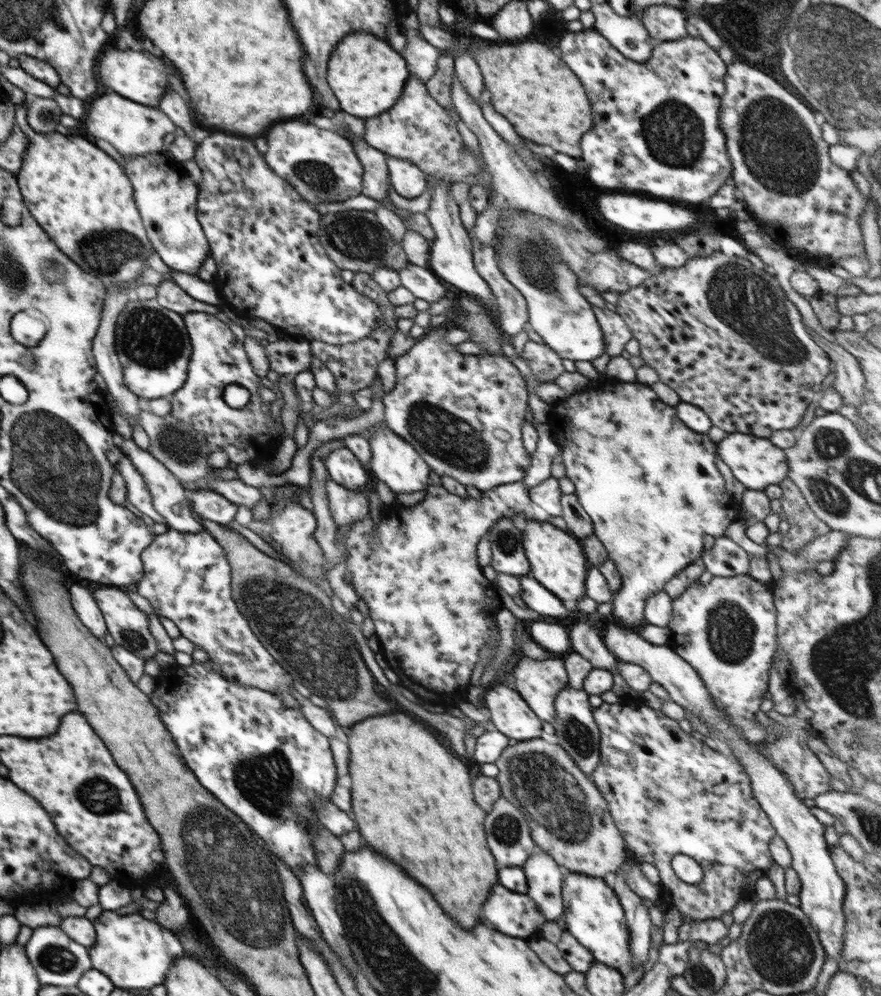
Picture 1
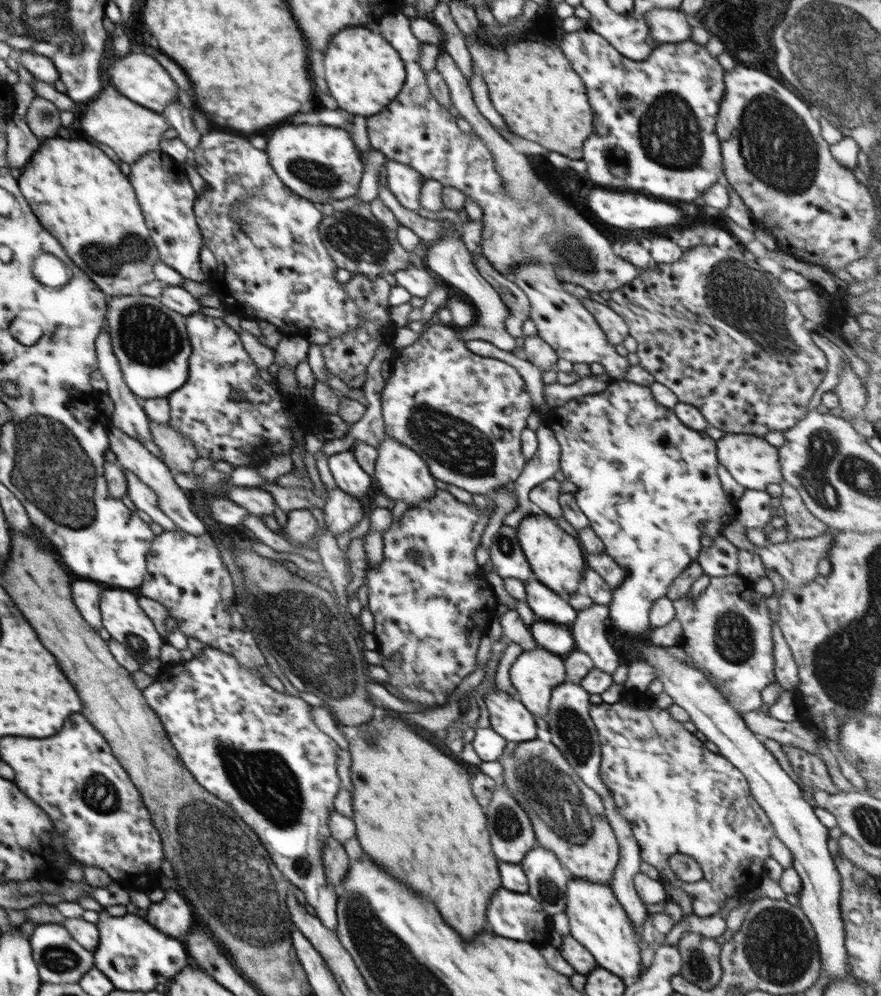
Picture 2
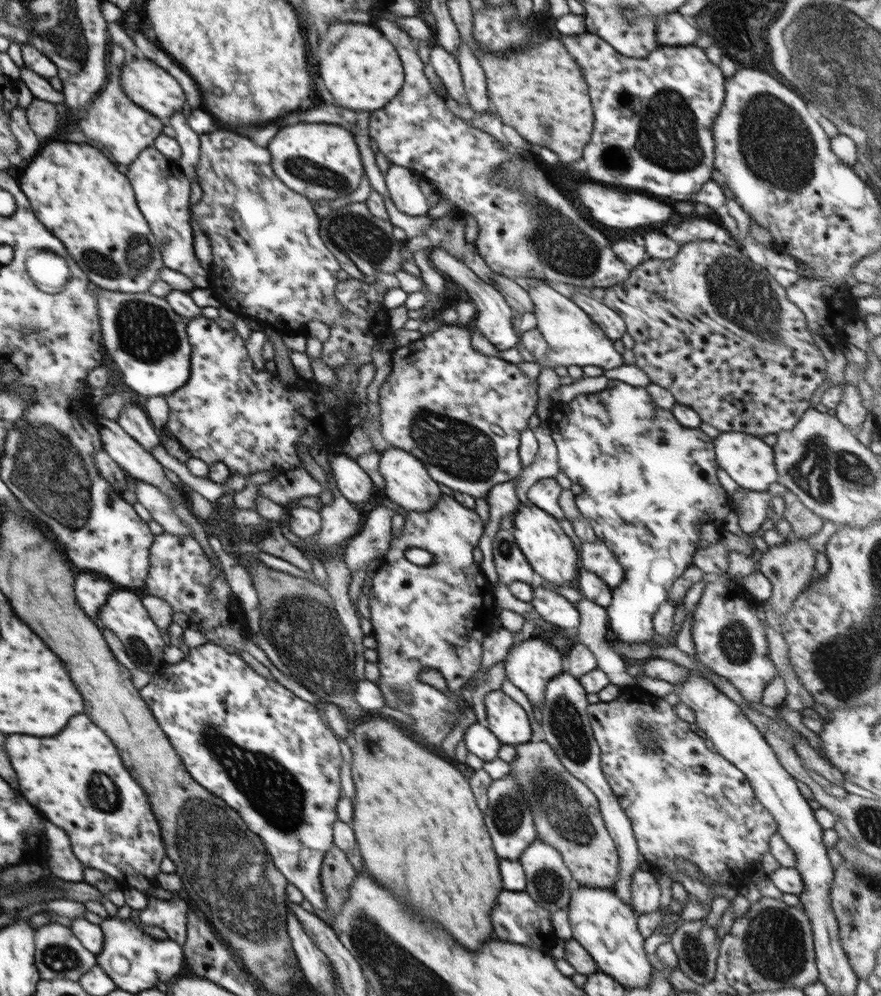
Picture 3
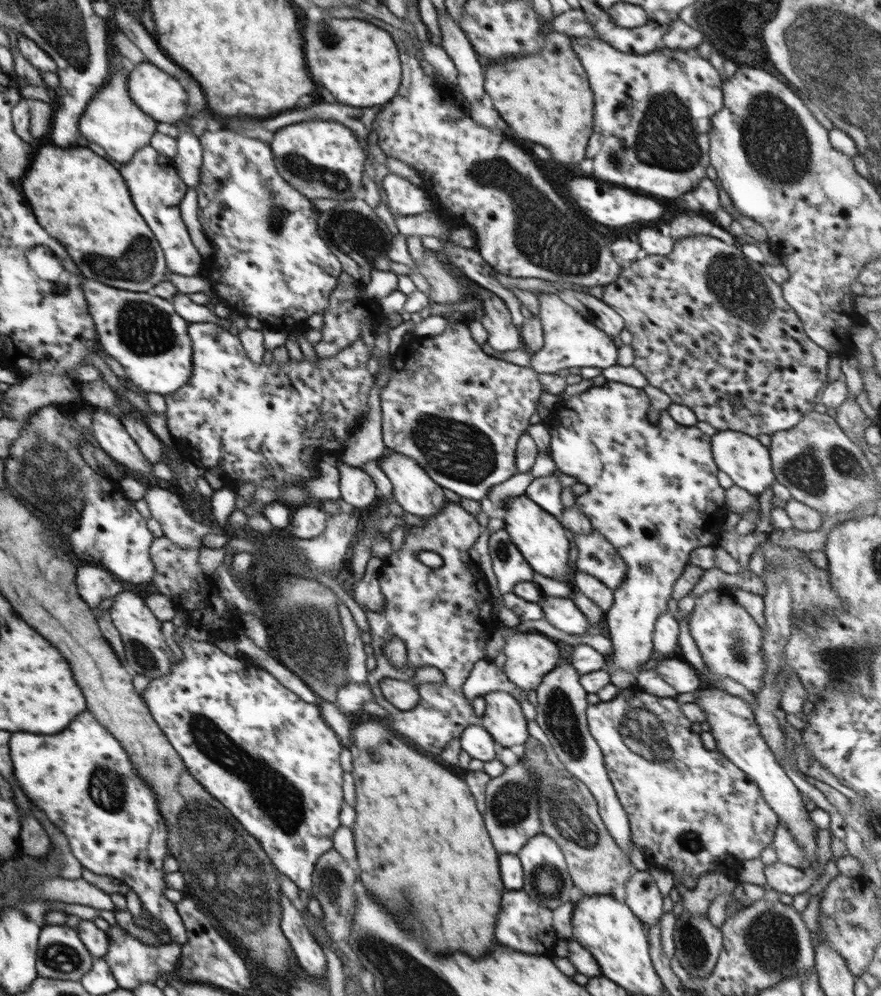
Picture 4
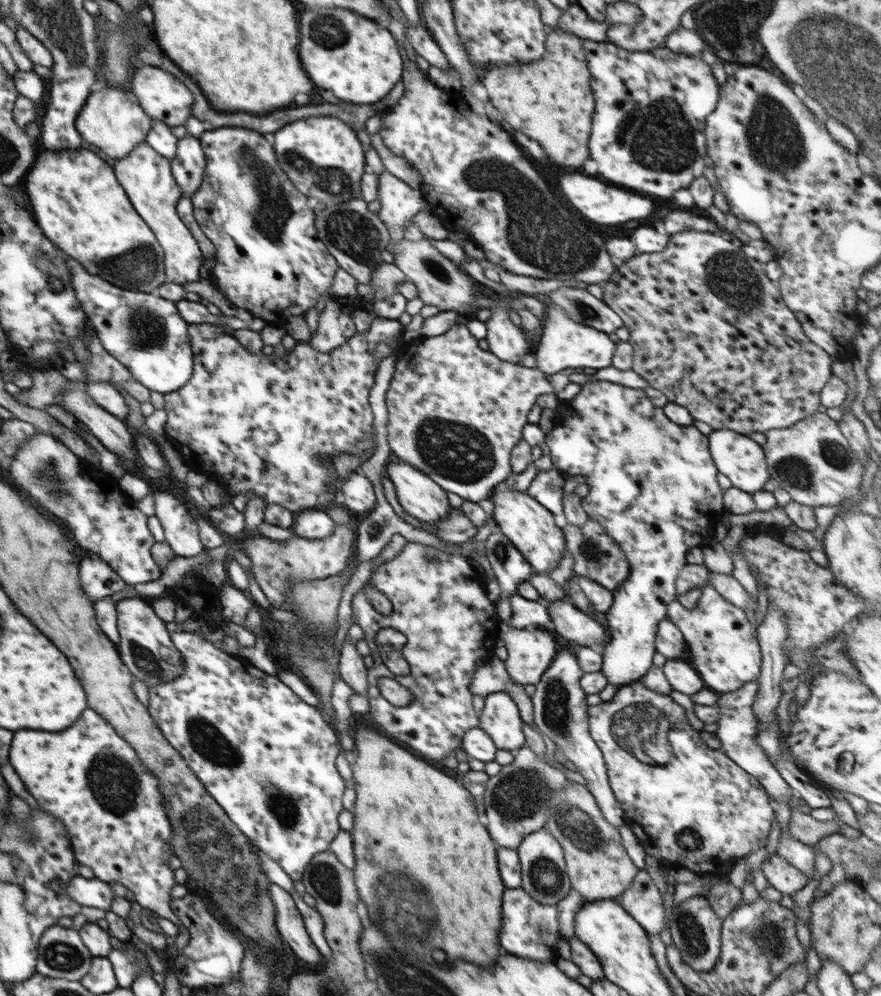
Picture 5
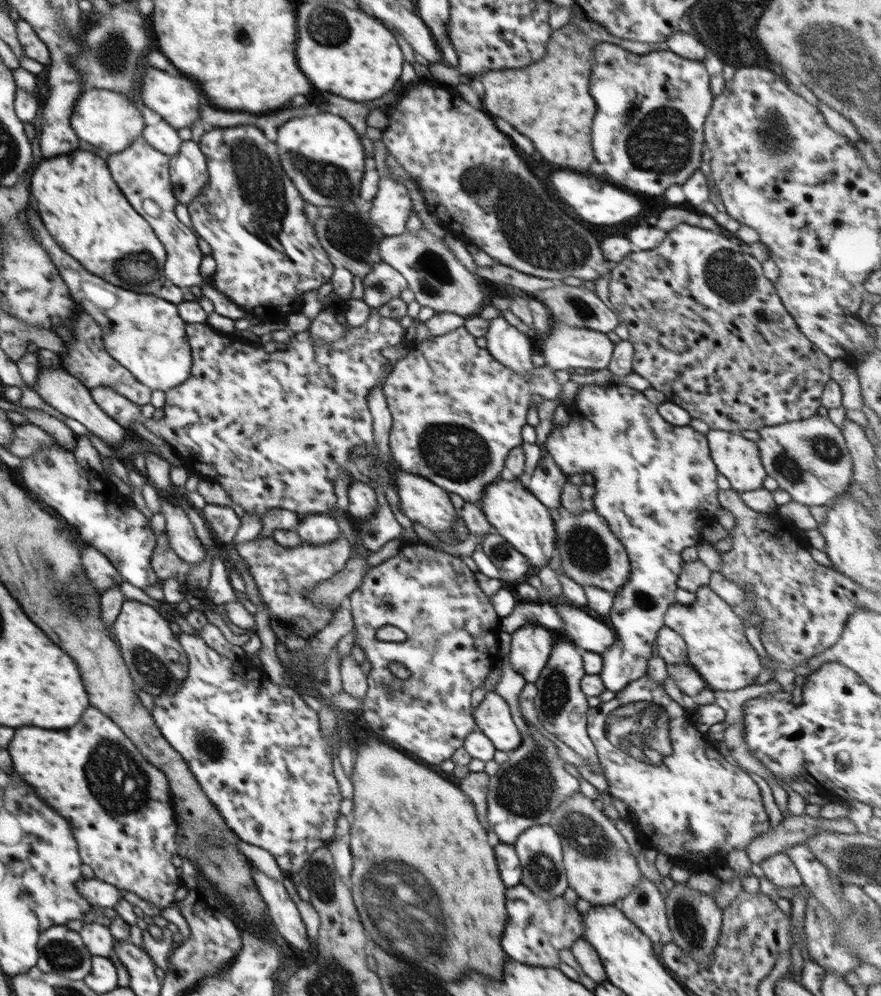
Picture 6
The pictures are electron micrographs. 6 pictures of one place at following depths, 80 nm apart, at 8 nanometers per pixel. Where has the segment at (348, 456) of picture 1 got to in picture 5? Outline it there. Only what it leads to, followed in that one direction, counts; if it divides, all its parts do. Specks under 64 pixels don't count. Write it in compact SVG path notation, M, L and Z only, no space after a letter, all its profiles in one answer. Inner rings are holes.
M352 470L348 473L342 481L341 493L344 495L343 506L355 513L368 514L376 506L372 481L361 471Z

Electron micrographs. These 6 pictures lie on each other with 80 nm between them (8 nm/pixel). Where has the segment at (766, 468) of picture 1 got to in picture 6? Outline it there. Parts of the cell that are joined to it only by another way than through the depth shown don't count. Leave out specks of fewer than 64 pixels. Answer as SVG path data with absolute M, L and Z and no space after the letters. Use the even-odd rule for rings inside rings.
M710 429L706 434L717 471L730 481L734 491L762 488L767 476L757 444L733 432Z

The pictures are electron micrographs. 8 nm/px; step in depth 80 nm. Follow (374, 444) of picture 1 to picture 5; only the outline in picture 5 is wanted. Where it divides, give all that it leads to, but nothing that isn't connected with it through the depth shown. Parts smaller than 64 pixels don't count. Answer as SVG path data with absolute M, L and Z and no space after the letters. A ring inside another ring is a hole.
M396 457L387 462L386 470L403 509L418 521L439 527L451 507L446 491L420 469Z

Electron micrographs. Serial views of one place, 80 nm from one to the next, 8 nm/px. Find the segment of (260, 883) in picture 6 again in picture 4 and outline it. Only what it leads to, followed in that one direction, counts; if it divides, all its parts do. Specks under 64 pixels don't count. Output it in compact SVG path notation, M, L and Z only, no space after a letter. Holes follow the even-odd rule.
M280 892L280 904L283 908L281 914L281 927L289 940L302 968L318 978L327 978L327 956L311 934L303 918L299 904L293 902Z

